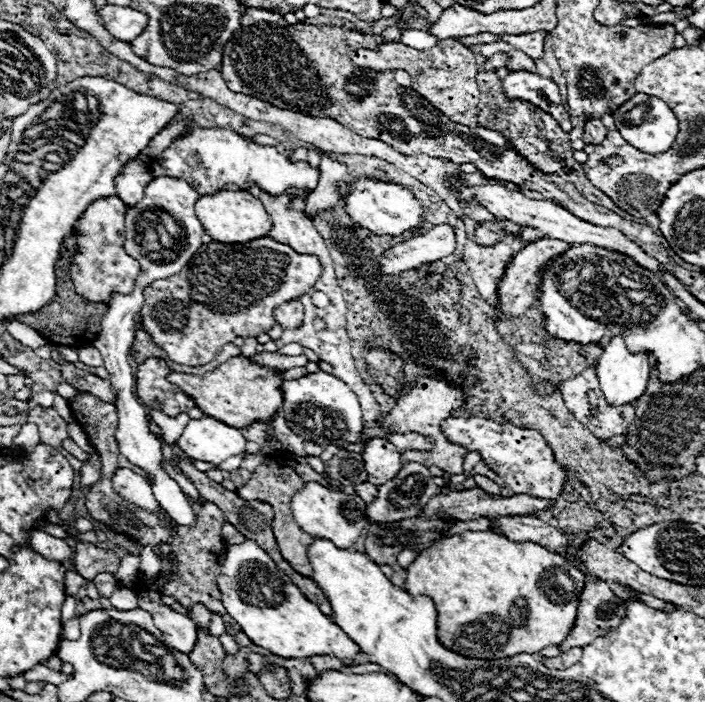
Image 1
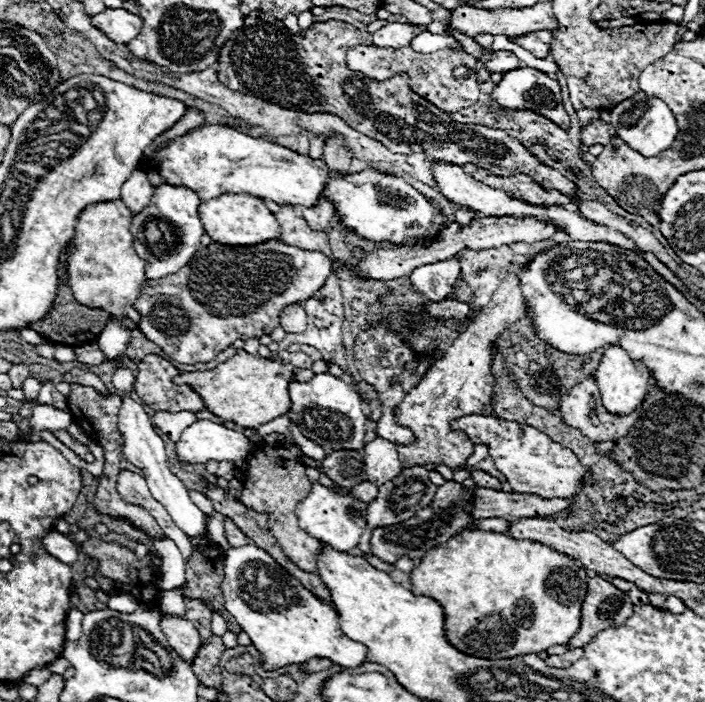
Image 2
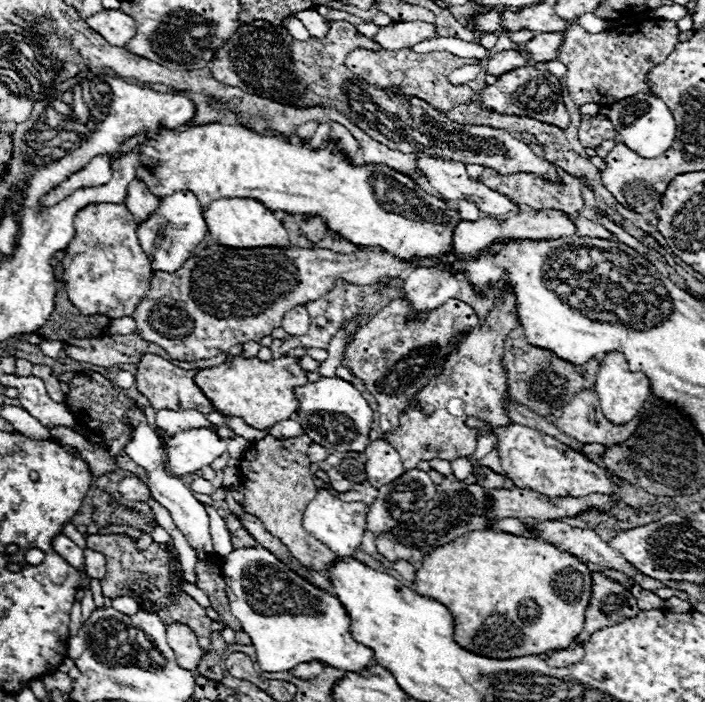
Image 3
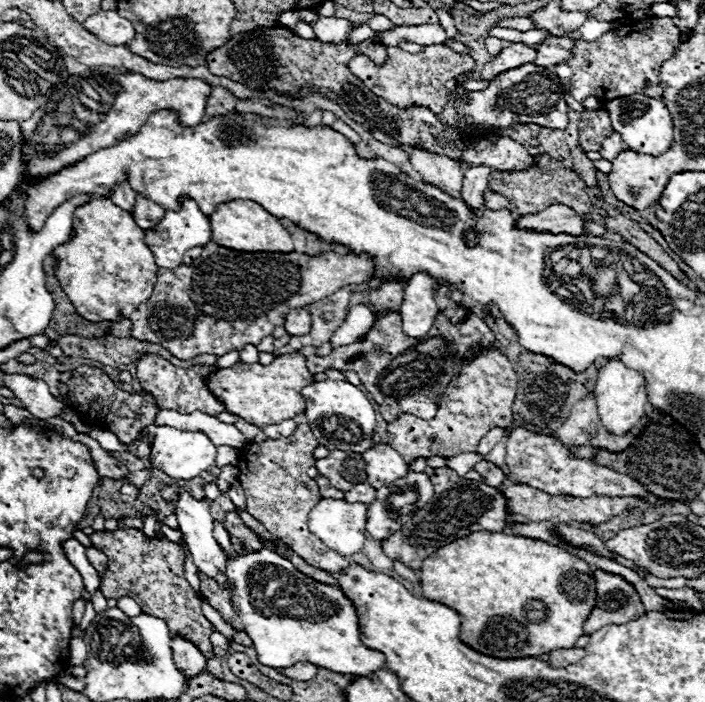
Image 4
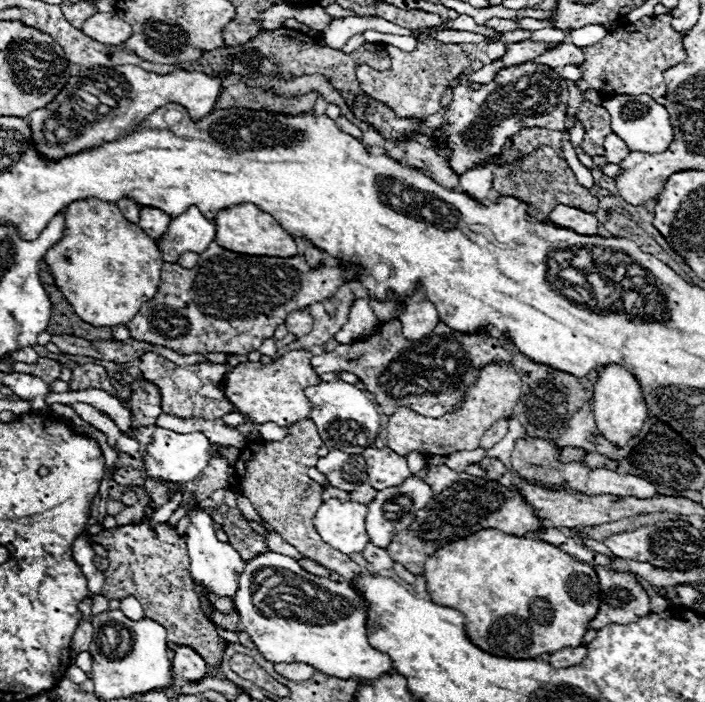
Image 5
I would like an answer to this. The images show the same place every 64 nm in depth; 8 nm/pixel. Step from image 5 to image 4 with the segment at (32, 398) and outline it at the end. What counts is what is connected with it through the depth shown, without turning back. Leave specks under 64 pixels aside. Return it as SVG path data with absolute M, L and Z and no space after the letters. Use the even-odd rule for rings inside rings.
M6 374L4 386L14 390L16 398L22 400L22 406L40 420L58 418L64 412L65 405L52 398L44 380L26 374Z

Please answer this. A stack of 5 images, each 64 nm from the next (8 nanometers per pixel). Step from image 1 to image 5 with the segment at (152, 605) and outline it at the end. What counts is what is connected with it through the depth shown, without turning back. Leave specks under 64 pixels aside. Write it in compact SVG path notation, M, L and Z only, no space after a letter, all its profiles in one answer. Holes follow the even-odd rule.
M180 644L174 646L172 666L174 666L174 674L188 682L196 682L210 672L208 664L202 660L202 656L198 652L194 652L188 646L180 646Z

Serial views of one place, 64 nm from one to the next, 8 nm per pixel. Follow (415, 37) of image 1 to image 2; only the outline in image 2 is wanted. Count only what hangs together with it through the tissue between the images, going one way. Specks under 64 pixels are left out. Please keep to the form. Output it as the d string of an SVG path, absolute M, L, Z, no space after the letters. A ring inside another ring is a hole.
M422 32L414 36L414 50L420 54L430 54L436 50L442 50L446 46L460 48L460 44L452 36L442 36L442 34L432 34L432 32Z

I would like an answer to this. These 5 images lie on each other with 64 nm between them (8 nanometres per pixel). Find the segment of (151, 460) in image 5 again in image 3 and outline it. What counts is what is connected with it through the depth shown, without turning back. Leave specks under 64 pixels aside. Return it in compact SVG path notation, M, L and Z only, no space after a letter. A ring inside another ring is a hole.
M190 428L178 432L176 436L164 440L168 448L168 468L172 474L192 474L202 466L210 466L222 454L230 454L230 458L240 460L250 442L242 436L220 438L216 430L210 428Z

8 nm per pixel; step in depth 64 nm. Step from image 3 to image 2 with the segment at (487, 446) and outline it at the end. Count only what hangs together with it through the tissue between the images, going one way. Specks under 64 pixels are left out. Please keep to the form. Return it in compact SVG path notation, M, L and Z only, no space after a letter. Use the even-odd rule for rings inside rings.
M478 444L478 446L474 446L474 452L468 456L468 460L466 460L466 468L468 470L472 470L472 466L476 466L480 460L484 460L488 456L488 448L484 446L484 444Z

